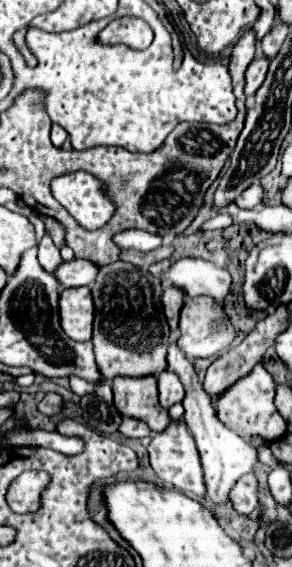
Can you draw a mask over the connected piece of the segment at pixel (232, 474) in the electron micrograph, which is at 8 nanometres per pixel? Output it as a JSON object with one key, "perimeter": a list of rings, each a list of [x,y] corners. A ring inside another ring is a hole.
{"perimeter":[[[172,343],[170,349],[168,349],[168,371],[174,371],[180,377],[180,381],[182,381],[182,385],[186,389],[186,397],[182,401],[182,405],[186,409],[184,423],[186,423],[190,435],[194,437],[198,453],[200,453],[200,461],[202,461],[202,469],[204,469],[206,493],[208,493],[208,497],[214,503],[224,503],[228,499],[230,489],[236,485],[236,481],[242,475],[252,471],[254,463],[258,461],[258,453],[244,439],[240,439],[238,433],[228,429],[224,423],[220,423],[212,399],[208,399],[206,391],[202,389],[202,383],[198,381],[194,365],[184,357],[184,353],[176,347],[176,343]]]}

